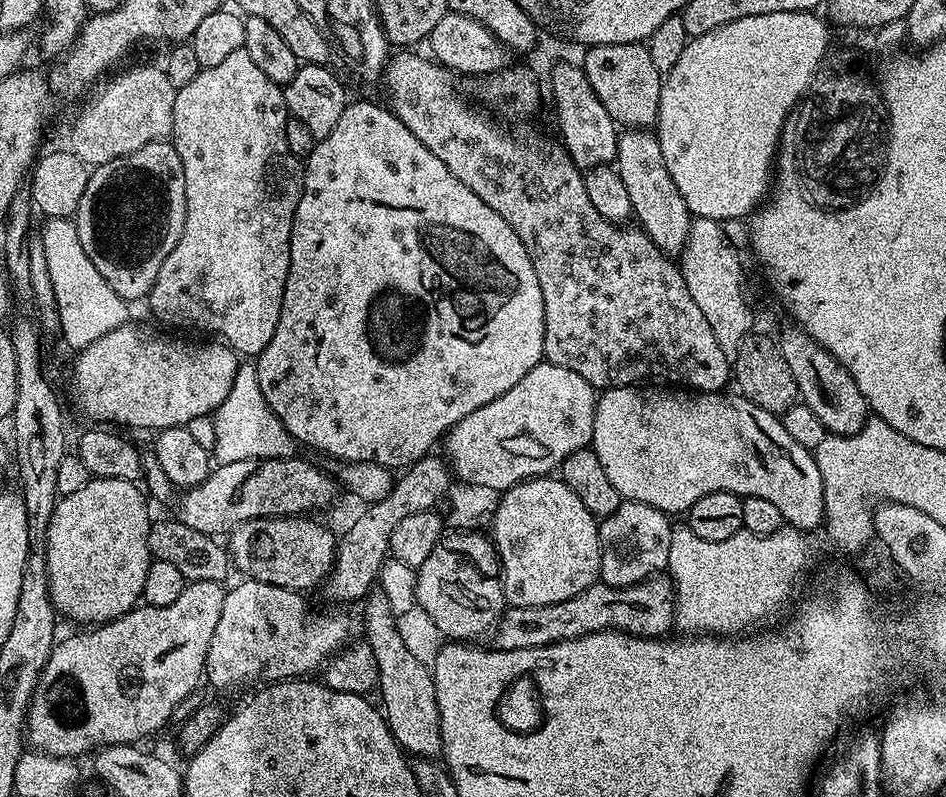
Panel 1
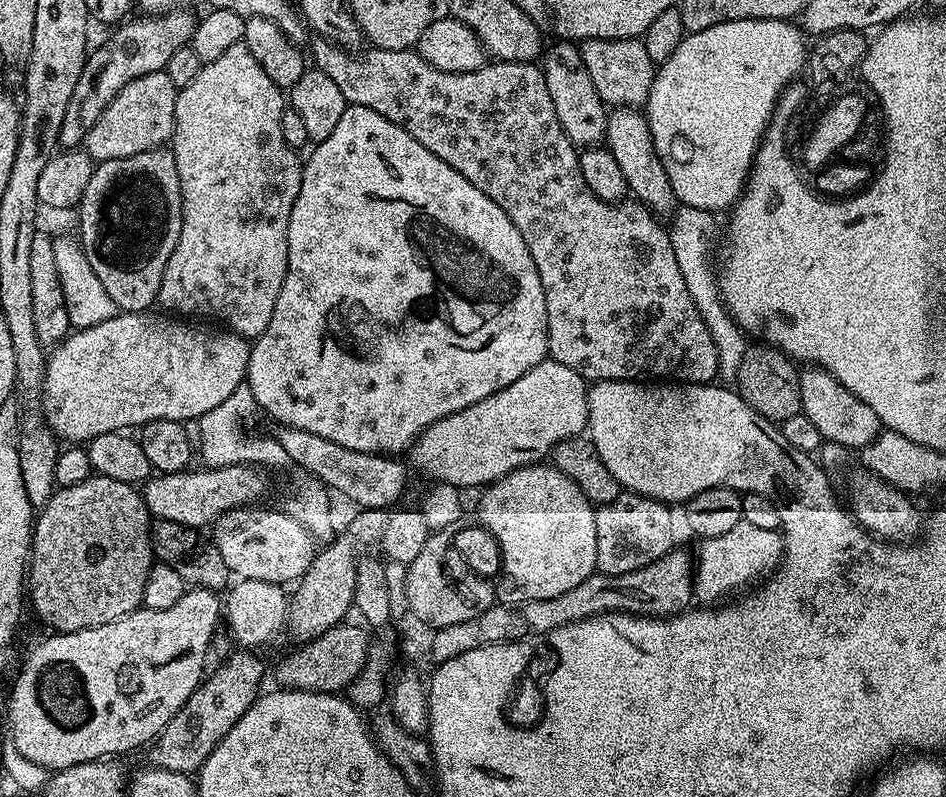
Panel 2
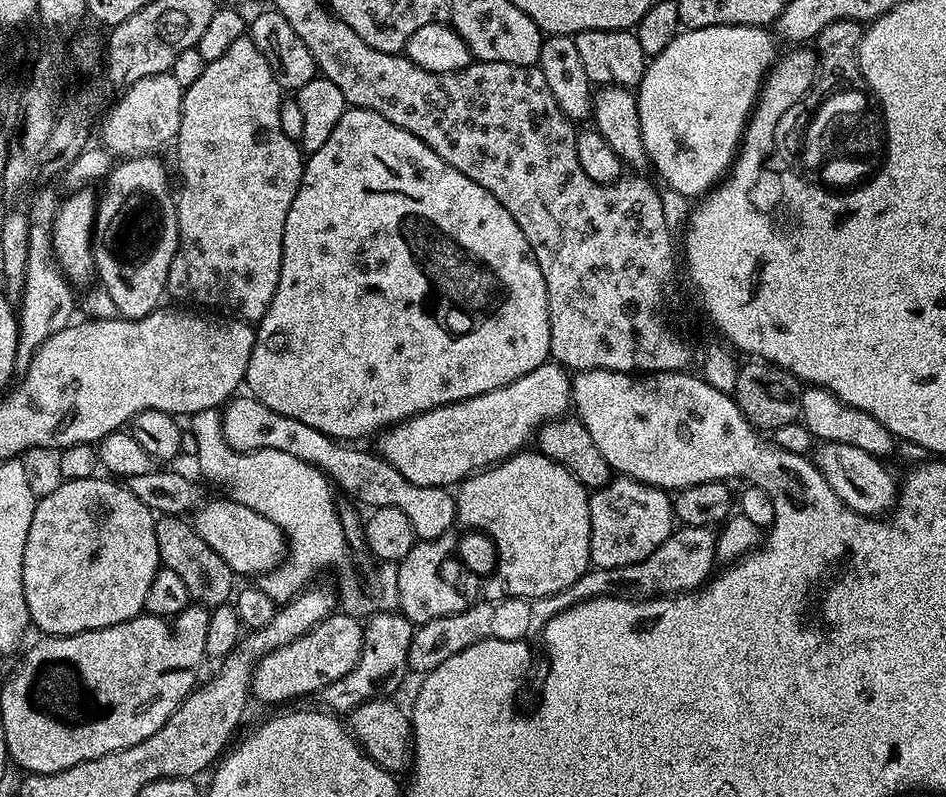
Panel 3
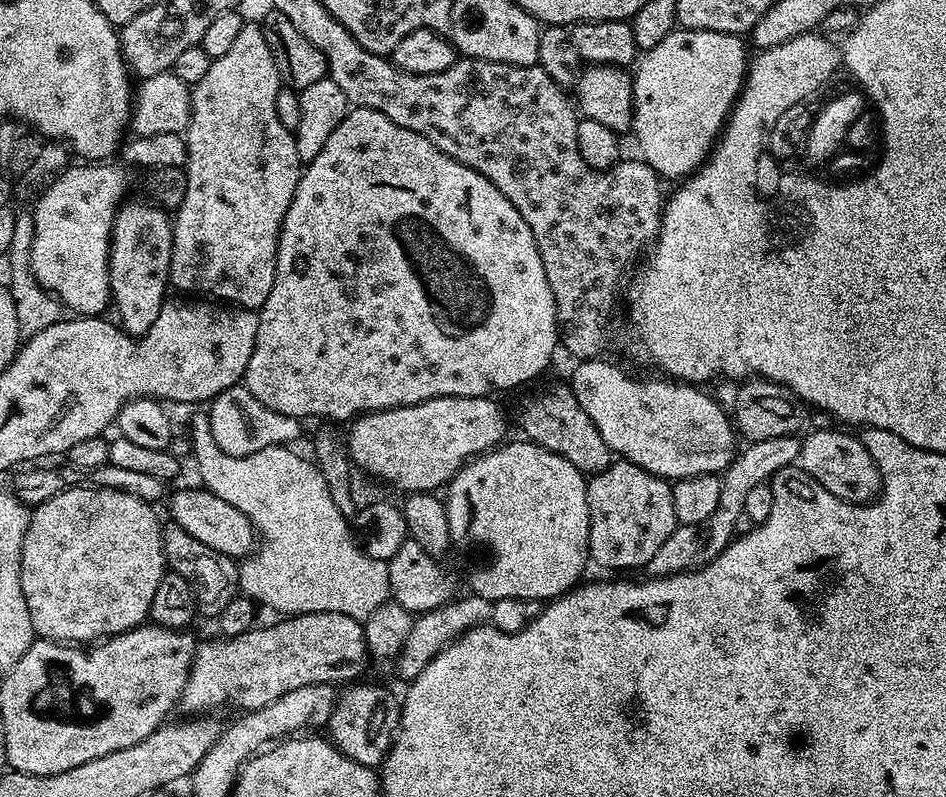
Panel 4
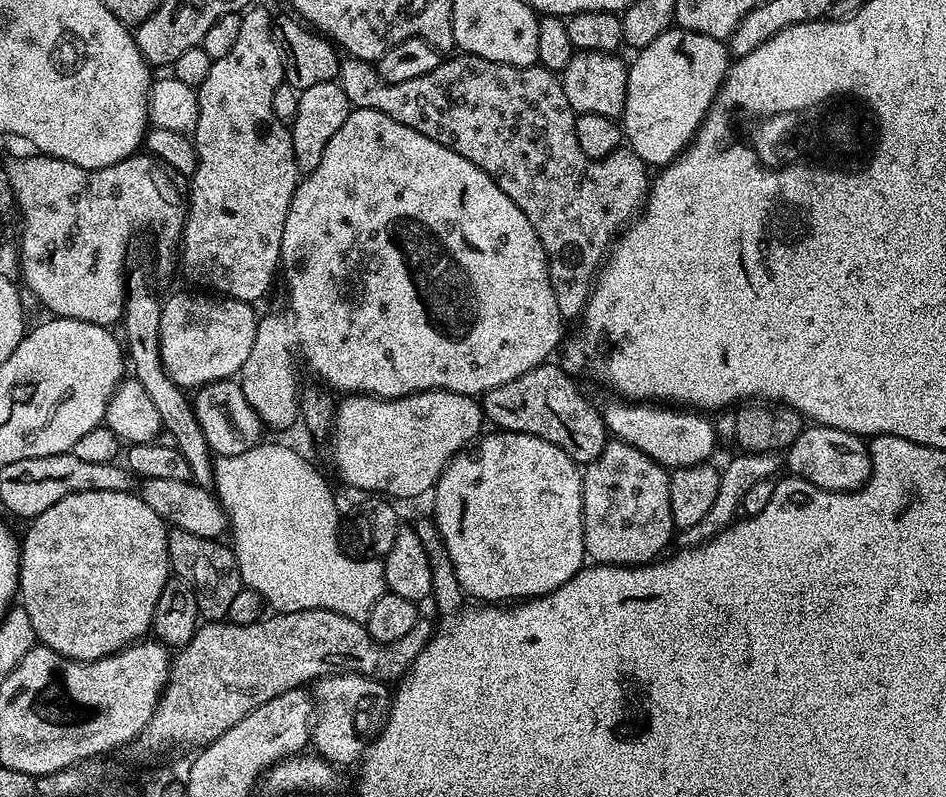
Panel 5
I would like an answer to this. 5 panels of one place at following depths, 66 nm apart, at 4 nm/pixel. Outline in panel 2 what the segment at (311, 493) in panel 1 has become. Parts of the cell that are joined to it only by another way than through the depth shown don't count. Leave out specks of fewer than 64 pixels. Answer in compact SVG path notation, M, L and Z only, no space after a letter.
M227 464L221 468L200 466L197 472L192 471L153 474L144 481L144 504L155 519L204 530L215 525L220 516L230 510L246 508L263 501L260 499L268 488L268 480L263 476L265 473L255 464Z

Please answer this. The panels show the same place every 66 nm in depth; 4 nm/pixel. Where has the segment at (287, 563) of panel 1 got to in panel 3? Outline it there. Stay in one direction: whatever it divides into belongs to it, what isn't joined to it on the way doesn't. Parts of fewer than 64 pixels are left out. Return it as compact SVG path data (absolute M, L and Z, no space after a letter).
M231 498L223 499L212 500L208 505L205 503L195 509L190 523L195 528L198 538L202 538L202 542L206 542L210 550L217 552L222 562L226 562L226 566L230 566L230 570L237 577L259 578L265 572L272 571L286 552L284 532L278 526L274 526L270 518L262 518L262 514L250 510L250 506L242 506Z

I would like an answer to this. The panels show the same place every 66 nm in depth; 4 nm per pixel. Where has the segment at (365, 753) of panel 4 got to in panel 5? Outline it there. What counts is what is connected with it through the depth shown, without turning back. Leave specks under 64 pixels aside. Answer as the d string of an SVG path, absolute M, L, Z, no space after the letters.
M351 672L341 676L324 676L311 685L312 699L316 701L316 715L312 721L311 747L315 755L333 766L355 765L367 752L370 741L380 731L390 707L390 688L387 683L373 680L370 676L359 676Z

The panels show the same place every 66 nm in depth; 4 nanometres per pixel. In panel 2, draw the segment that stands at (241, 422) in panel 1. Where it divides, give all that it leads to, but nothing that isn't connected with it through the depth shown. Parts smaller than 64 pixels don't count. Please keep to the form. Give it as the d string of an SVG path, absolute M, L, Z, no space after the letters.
M241 386L226 398L226 402L221 402L219 406L214 406L214 410L206 410L198 421L200 427L200 440L198 436L198 456L205 465L210 468L221 468L227 464L255 464L263 466L265 469L276 468L279 464L289 463L286 450L282 450L279 439L268 436L243 436L236 432L236 420L244 420L248 412L257 411L254 394L247 386Z

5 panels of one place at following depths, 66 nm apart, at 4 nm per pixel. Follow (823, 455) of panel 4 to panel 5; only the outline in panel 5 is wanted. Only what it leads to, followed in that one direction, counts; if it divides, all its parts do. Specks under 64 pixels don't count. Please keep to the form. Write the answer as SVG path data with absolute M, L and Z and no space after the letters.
M812 424L800 431L786 450L786 468L791 475L801 476L828 492L857 492L872 477L872 459L867 443L846 430L825 424Z

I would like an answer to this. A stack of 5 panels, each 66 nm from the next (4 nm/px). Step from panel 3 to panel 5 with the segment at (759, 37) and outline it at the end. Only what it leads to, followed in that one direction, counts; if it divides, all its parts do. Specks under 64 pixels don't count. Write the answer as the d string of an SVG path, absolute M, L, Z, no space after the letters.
M673 26L668 31L658 34L654 42L639 49L633 56L636 57L628 64L622 136L627 147L636 152L638 158L642 158L645 164L663 166L676 159L691 144L710 106L716 101L730 67L728 45L725 41L715 40L706 34Z

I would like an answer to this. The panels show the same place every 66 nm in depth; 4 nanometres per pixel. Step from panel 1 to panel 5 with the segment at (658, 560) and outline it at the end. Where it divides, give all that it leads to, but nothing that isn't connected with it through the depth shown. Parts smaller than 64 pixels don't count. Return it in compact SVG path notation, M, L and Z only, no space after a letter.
M609 439L598 458L594 458L582 472L582 514L584 515L584 552L593 562L600 564L651 563L657 559L671 540L674 540L674 525L670 514L670 486L667 467L625 440Z

